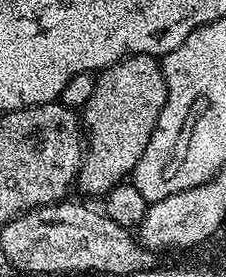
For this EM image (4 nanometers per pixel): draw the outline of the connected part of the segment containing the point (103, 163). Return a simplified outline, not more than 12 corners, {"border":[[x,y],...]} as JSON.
{"border":[[148,54],[101,70],[82,110],[77,188],[129,178],[168,88]]}

